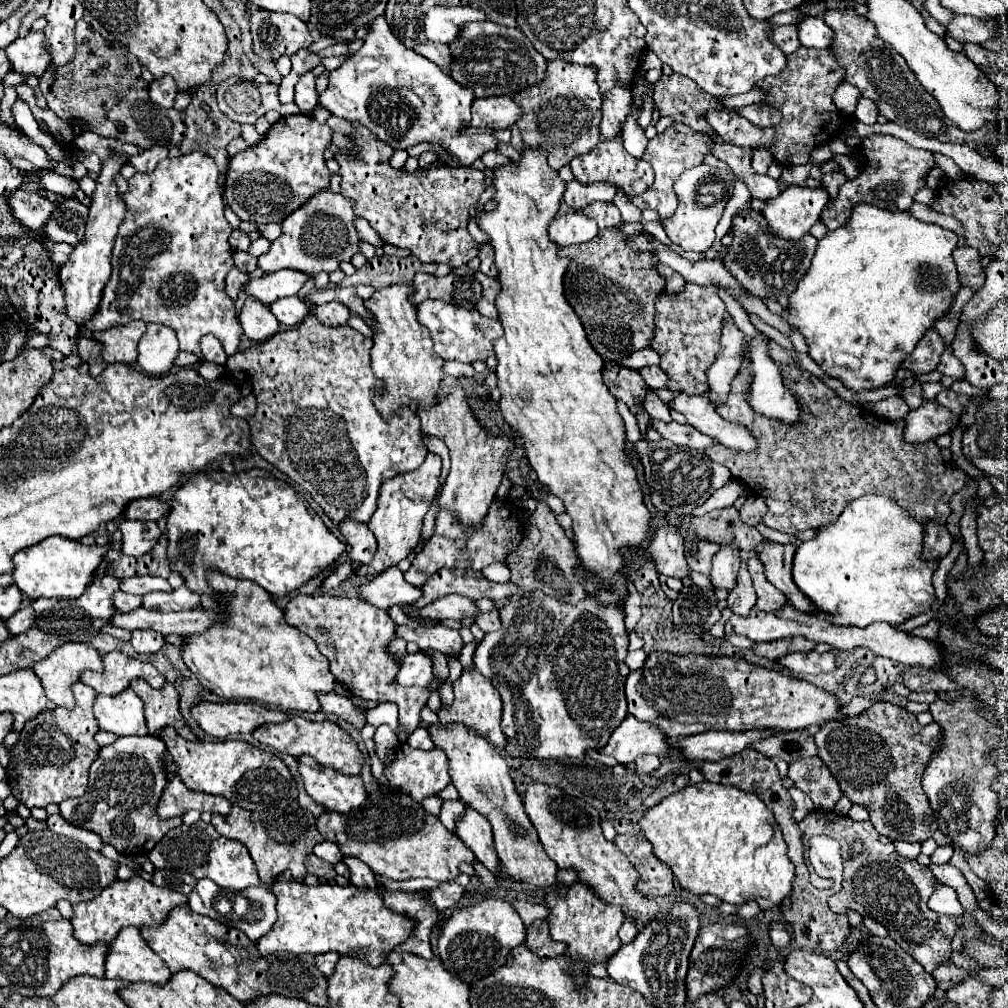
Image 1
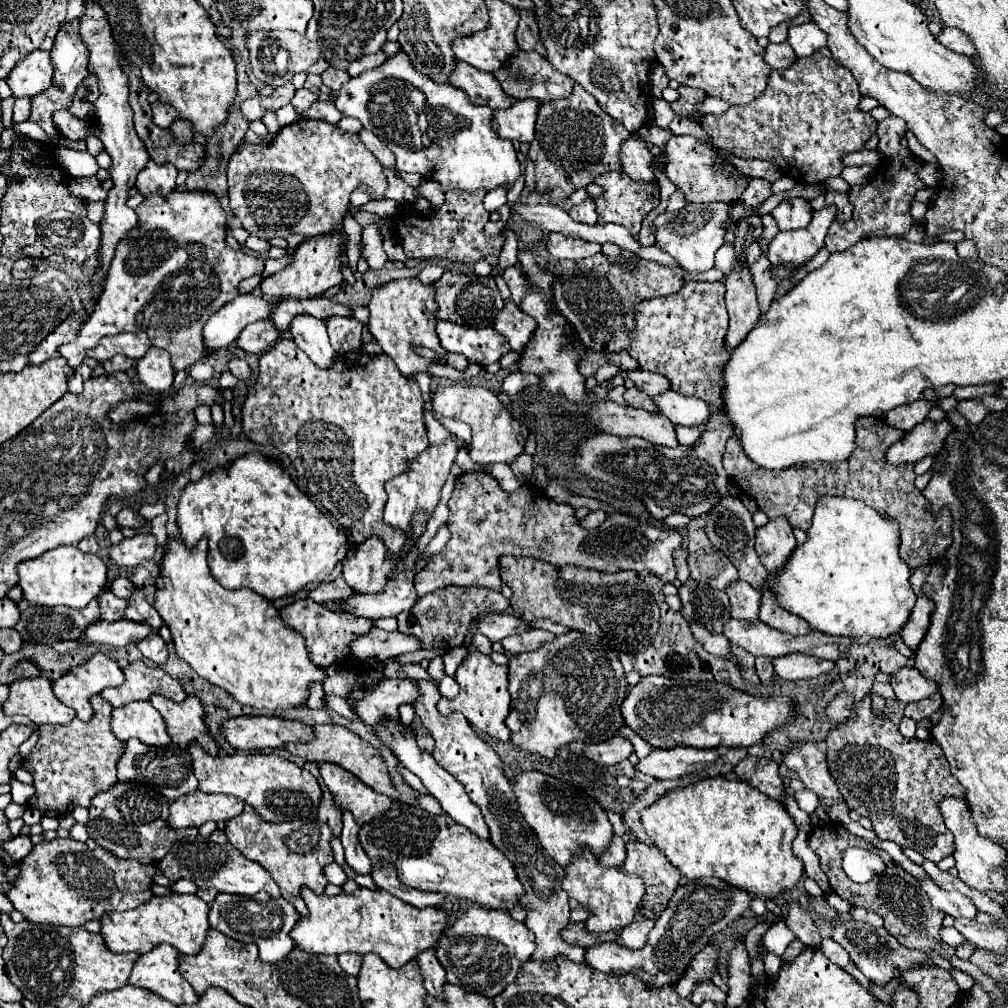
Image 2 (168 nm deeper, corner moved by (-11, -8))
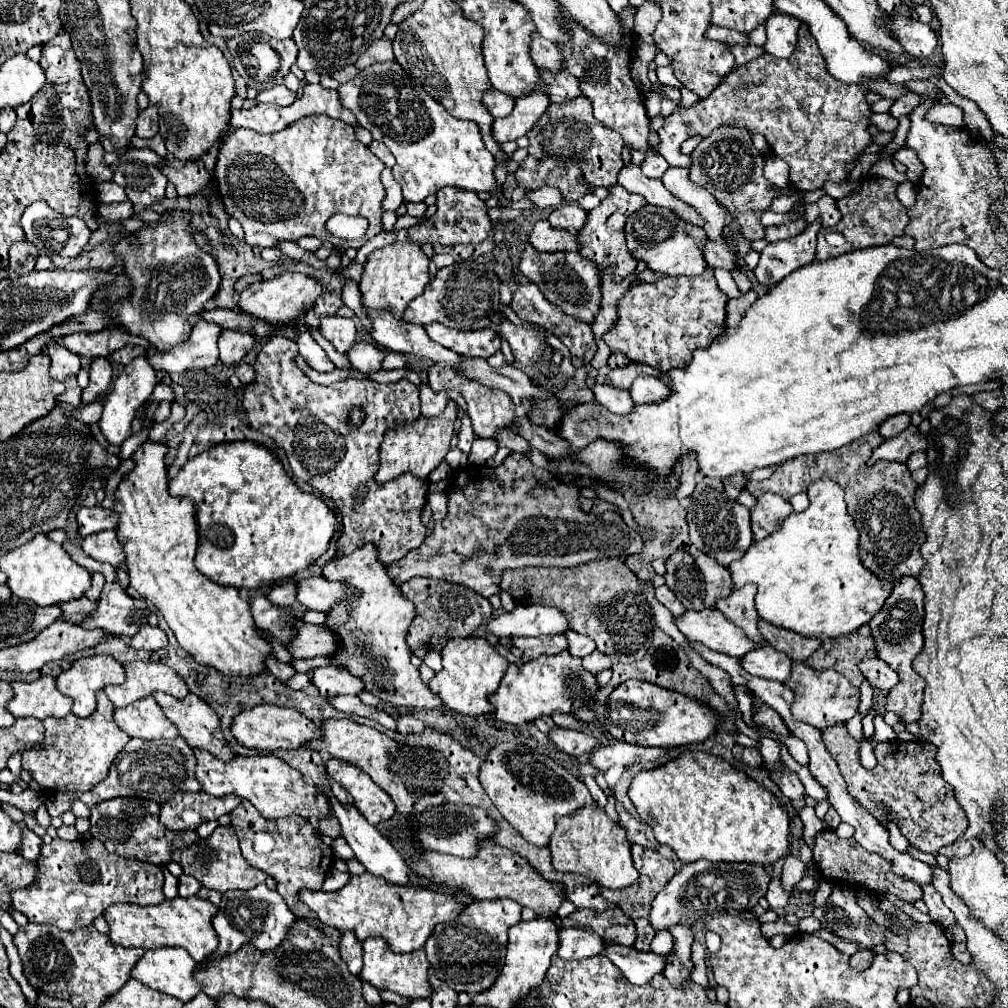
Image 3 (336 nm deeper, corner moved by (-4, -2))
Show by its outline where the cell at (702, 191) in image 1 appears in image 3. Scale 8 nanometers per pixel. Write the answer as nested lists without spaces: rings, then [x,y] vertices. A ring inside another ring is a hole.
[[[653,205],[641,207],[625,223],[625,235],[627,235],[627,249],[633,253],[633,257],[643,261],[649,269],[657,273],[675,275],[675,277],[677,275],[701,275],[707,267],[705,257],[703,257],[707,233],[701,227],[681,221],[677,213],[673,213],[671,209],[661,209]]]

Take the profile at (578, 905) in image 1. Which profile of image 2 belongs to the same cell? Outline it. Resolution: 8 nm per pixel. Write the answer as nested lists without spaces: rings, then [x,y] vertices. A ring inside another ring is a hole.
[[[582,847],[580,853],[576,853],[568,867],[564,867],[564,881],[562,889],[576,899],[578,903],[584,903],[590,909],[590,917],[586,919],[586,929],[594,933],[606,933],[606,931],[622,931],[626,925],[632,923],[632,917],[640,905],[640,899],[644,897],[644,881],[638,875],[628,875],[624,867],[602,867],[598,857],[592,855],[588,847]]]

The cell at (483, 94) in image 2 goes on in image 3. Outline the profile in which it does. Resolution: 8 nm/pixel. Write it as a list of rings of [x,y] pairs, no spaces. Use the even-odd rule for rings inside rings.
[[[497,89],[483,91],[481,101],[485,103],[485,107],[493,117],[505,117],[513,109],[513,97],[509,97],[507,93],[499,93]]]

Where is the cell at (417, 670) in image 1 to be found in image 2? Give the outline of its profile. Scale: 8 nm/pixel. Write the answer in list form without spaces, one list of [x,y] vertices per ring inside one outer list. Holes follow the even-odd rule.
[[[380,679],[372,691],[364,687],[364,697],[350,703],[354,713],[368,725],[376,725],[380,717],[398,719],[398,707],[402,703],[412,703],[418,697],[416,681],[410,679]]]

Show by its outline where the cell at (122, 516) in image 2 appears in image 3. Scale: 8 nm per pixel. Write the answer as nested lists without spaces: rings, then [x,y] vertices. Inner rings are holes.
[[[95,505],[95,507],[81,507],[77,511],[77,521],[79,521],[79,533],[87,537],[91,533],[115,529],[119,515],[113,509],[103,509],[101,505]]]

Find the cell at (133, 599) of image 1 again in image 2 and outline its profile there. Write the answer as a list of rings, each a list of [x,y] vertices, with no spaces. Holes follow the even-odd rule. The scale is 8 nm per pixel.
[[[102,591],[98,597],[100,603],[100,619],[102,621],[118,621],[122,619],[124,607],[126,607],[126,599],[118,599],[112,595],[112,591]]]

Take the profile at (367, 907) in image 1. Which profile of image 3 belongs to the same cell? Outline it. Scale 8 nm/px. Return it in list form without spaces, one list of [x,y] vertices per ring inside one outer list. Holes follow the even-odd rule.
[[[363,873],[361,877],[353,875],[343,889],[333,893],[301,889],[299,899],[313,907],[323,925],[335,927],[341,933],[353,931],[359,941],[365,941],[367,937],[381,937],[395,953],[409,953],[421,949],[437,923],[457,919],[463,909],[463,903],[459,903],[451,895],[435,893],[421,887],[401,889],[397,885],[385,885],[385,881],[369,877],[369,873]]]

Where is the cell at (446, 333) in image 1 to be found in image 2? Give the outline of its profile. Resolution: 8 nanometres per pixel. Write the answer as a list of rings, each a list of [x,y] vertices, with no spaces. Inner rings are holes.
[[[438,321],[436,331],[446,351],[462,353],[472,363],[478,363],[482,367],[496,363],[504,353],[510,351],[508,341],[492,327],[472,329],[472,327],[456,325],[452,321]]]

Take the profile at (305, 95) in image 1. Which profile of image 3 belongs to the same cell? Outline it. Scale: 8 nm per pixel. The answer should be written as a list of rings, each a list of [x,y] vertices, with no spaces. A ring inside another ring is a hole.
[[[275,85],[273,89],[265,89],[265,91],[261,91],[257,95],[257,101],[261,101],[261,103],[277,103],[281,107],[291,105],[295,99],[297,99],[297,93],[293,93],[285,85]]]

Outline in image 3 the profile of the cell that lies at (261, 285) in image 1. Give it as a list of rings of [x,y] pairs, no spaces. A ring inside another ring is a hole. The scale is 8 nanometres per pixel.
[[[197,321],[193,327],[189,341],[165,351],[165,353],[151,353],[149,363],[157,371],[167,373],[185,373],[193,369],[207,369],[217,363],[219,351],[217,351],[217,339],[223,333],[223,329],[209,321]]]

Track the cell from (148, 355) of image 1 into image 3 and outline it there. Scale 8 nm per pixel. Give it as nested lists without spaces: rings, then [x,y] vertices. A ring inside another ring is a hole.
[[[139,355],[135,357],[129,365],[125,365],[125,369],[121,371],[121,375],[117,377],[117,381],[113,383],[113,389],[109,391],[105,405],[103,405],[103,417],[99,421],[101,431],[105,433],[105,437],[109,439],[109,443],[113,445],[121,445],[129,435],[131,435],[131,421],[135,417],[135,411],[143,405],[143,401],[149,399],[149,395],[153,393],[155,385],[159,383],[157,379],[157,371],[151,367],[149,363],[149,355]]]

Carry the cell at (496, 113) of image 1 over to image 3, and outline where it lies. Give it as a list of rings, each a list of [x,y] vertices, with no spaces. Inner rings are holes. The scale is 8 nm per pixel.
[[[533,91],[529,95],[523,95],[515,101],[513,111],[507,117],[499,117],[493,121],[493,137],[497,143],[505,141],[517,141],[523,137],[541,117],[541,113],[547,109],[549,97],[543,91]]]

